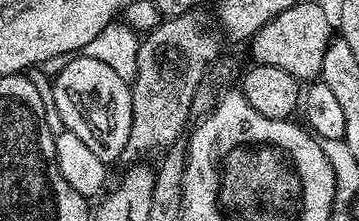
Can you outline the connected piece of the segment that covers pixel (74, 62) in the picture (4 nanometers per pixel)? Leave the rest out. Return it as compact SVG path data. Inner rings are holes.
M75 54L64 64L67 65L56 74L55 85L51 88L51 96L55 99L53 112L59 115L60 125L77 134L97 158L106 162L118 161L131 129L130 83L105 66L105 62L97 62L97 58Z

